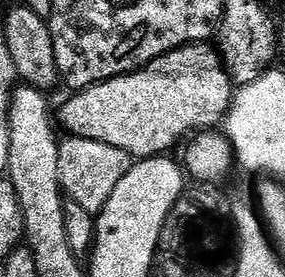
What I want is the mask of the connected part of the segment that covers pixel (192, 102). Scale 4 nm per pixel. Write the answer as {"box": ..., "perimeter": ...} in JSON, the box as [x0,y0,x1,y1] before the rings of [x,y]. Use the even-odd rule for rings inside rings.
{"box":[58,45,234,159],"perimeter":[[[184,45],[154,59],[145,68],[73,92],[60,113],[58,109],[59,128],[61,125],[65,134],[74,137],[118,147],[132,159],[171,154],[180,140],[215,130],[232,105],[234,82],[219,52],[210,46]]]}

